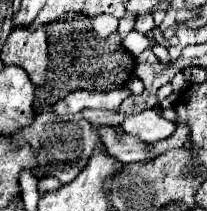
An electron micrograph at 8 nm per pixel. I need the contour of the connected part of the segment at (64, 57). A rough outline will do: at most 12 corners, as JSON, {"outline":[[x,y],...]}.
{"outline":[[88,17],[50,23],[50,67],[36,107],[78,89],[128,83],[118,33],[100,41]]}

